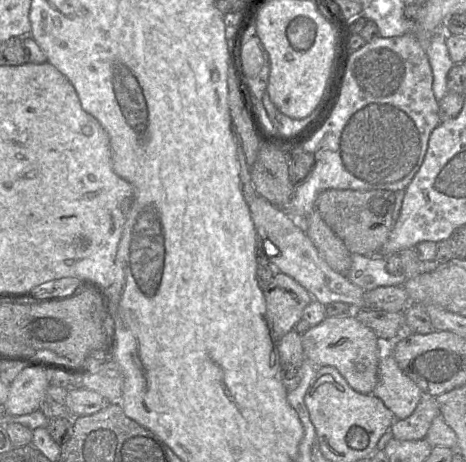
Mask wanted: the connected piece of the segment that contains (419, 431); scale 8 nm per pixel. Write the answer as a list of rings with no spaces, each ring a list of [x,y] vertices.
[[[422,393],[414,412],[405,419],[396,419],[391,425],[393,438],[420,440],[426,437],[433,419],[440,414],[436,397]]]

